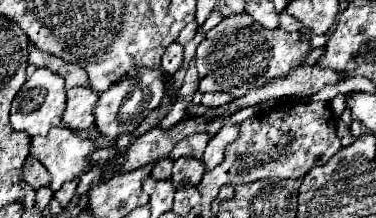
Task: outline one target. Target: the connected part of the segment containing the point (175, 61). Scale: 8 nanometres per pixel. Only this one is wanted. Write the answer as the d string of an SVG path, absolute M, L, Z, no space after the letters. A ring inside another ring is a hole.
M173 42L165 54L163 54L163 62L161 62L161 68L167 72L167 74L175 74L179 68L183 66L183 46L179 42Z

